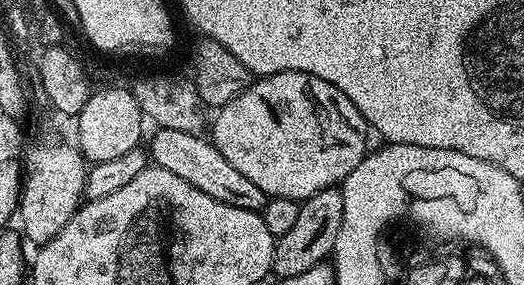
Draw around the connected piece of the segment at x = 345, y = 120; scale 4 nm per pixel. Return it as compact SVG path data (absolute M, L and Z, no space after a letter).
M281 71L268 77L252 80L249 88L238 93L233 99L229 99L229 103L218 106L216 113L219 114L215 117L215 126L212 127L211 133L209 129L210 140L215 142L217 151L221 151L221 155L225 155L225 159L229 159L229 163L233 163L233 167L237 167L237 171L241 171L246 179L255 183L261 191L267 194L268 198L280 197L302 203L318 192L338 186L340 184L339 173L348 176L349 171L353 171L353 167L357 167L357 163L361 163L361 159L369 152L369 146L367 146L369 126L361 115L361 111L357 111L357 107L353 107L351 100L337 87L333 87L333 83L325 83L325 79L317 79L317 75L309 75L305 71Z

